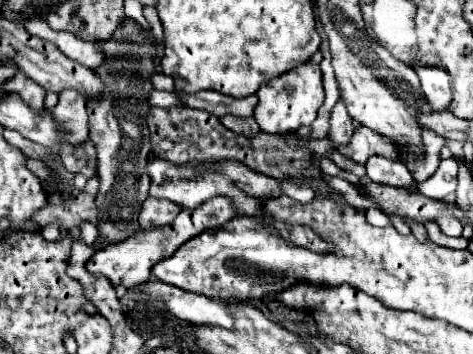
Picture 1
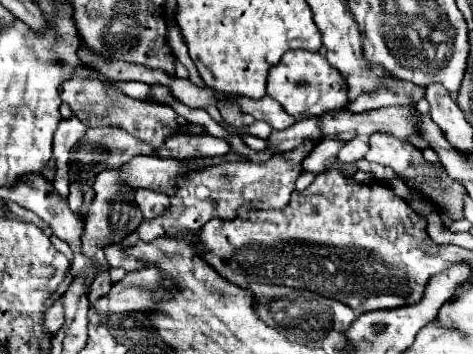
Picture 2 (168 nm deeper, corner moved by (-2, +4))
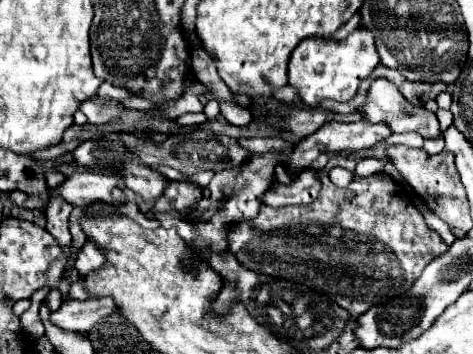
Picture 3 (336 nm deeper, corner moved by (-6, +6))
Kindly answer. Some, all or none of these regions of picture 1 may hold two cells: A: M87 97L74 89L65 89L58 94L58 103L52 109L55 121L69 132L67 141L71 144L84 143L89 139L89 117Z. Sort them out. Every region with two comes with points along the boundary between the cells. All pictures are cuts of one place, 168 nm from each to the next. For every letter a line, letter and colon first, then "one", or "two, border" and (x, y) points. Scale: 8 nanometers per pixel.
A: one

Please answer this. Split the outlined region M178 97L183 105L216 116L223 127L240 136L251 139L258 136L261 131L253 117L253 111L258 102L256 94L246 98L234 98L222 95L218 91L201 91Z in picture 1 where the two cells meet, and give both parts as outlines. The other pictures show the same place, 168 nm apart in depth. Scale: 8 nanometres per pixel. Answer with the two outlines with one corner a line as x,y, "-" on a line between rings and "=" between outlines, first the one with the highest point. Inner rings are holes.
201,91
193,95
179,95
178,97
183,105
206,111
218,119
225,115
253,117
253,111
258,102
256,94
251,94
246,98
234,98
222,95
218,91
=
225,115
220,118
223,127
238,133
240,136
255,138
260,133
260,127
254,117
240,117
234,115

